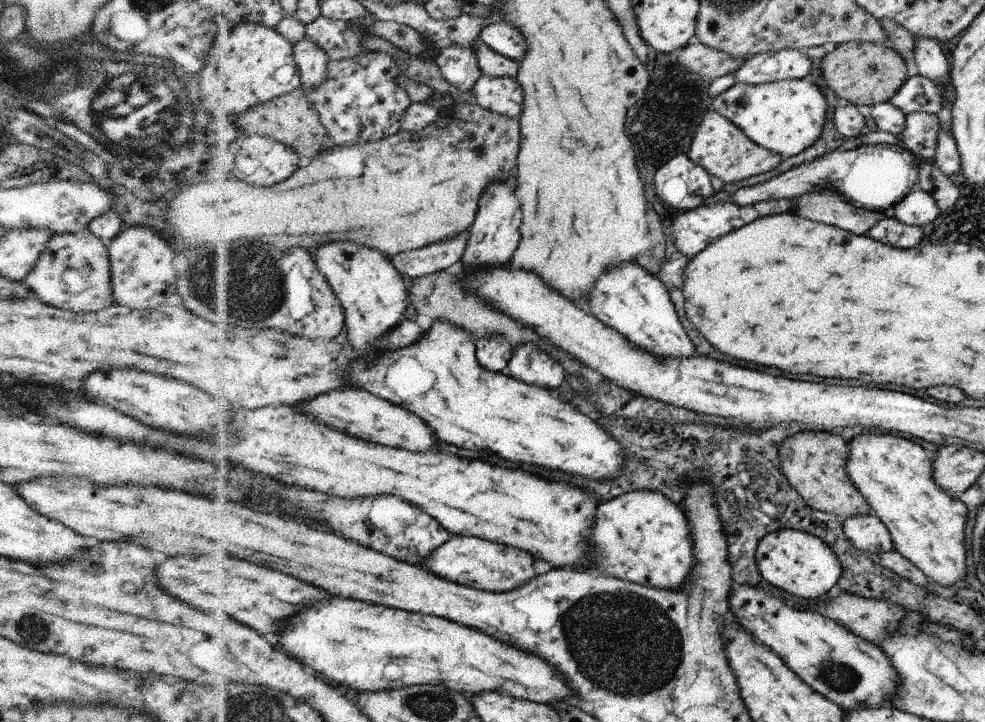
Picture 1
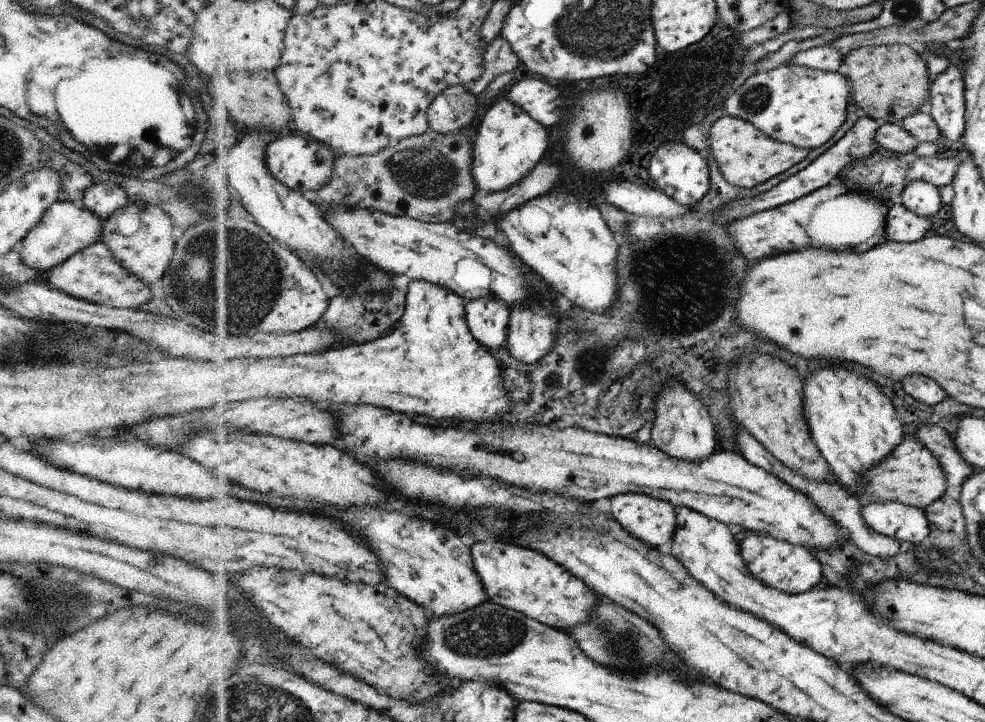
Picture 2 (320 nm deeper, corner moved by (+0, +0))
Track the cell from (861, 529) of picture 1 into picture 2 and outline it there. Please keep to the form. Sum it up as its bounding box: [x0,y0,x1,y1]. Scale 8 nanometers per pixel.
[861,502,930,545]

